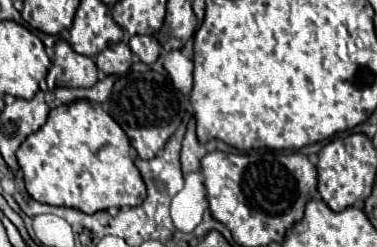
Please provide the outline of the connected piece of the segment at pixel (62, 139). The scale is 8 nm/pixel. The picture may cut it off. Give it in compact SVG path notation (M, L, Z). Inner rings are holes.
M78 100L50 110L46 124L20 144L16 158L34 200L94 214L112 206L140 206L144 202L146 186L130 152L128 136L110 114L98 104Z

